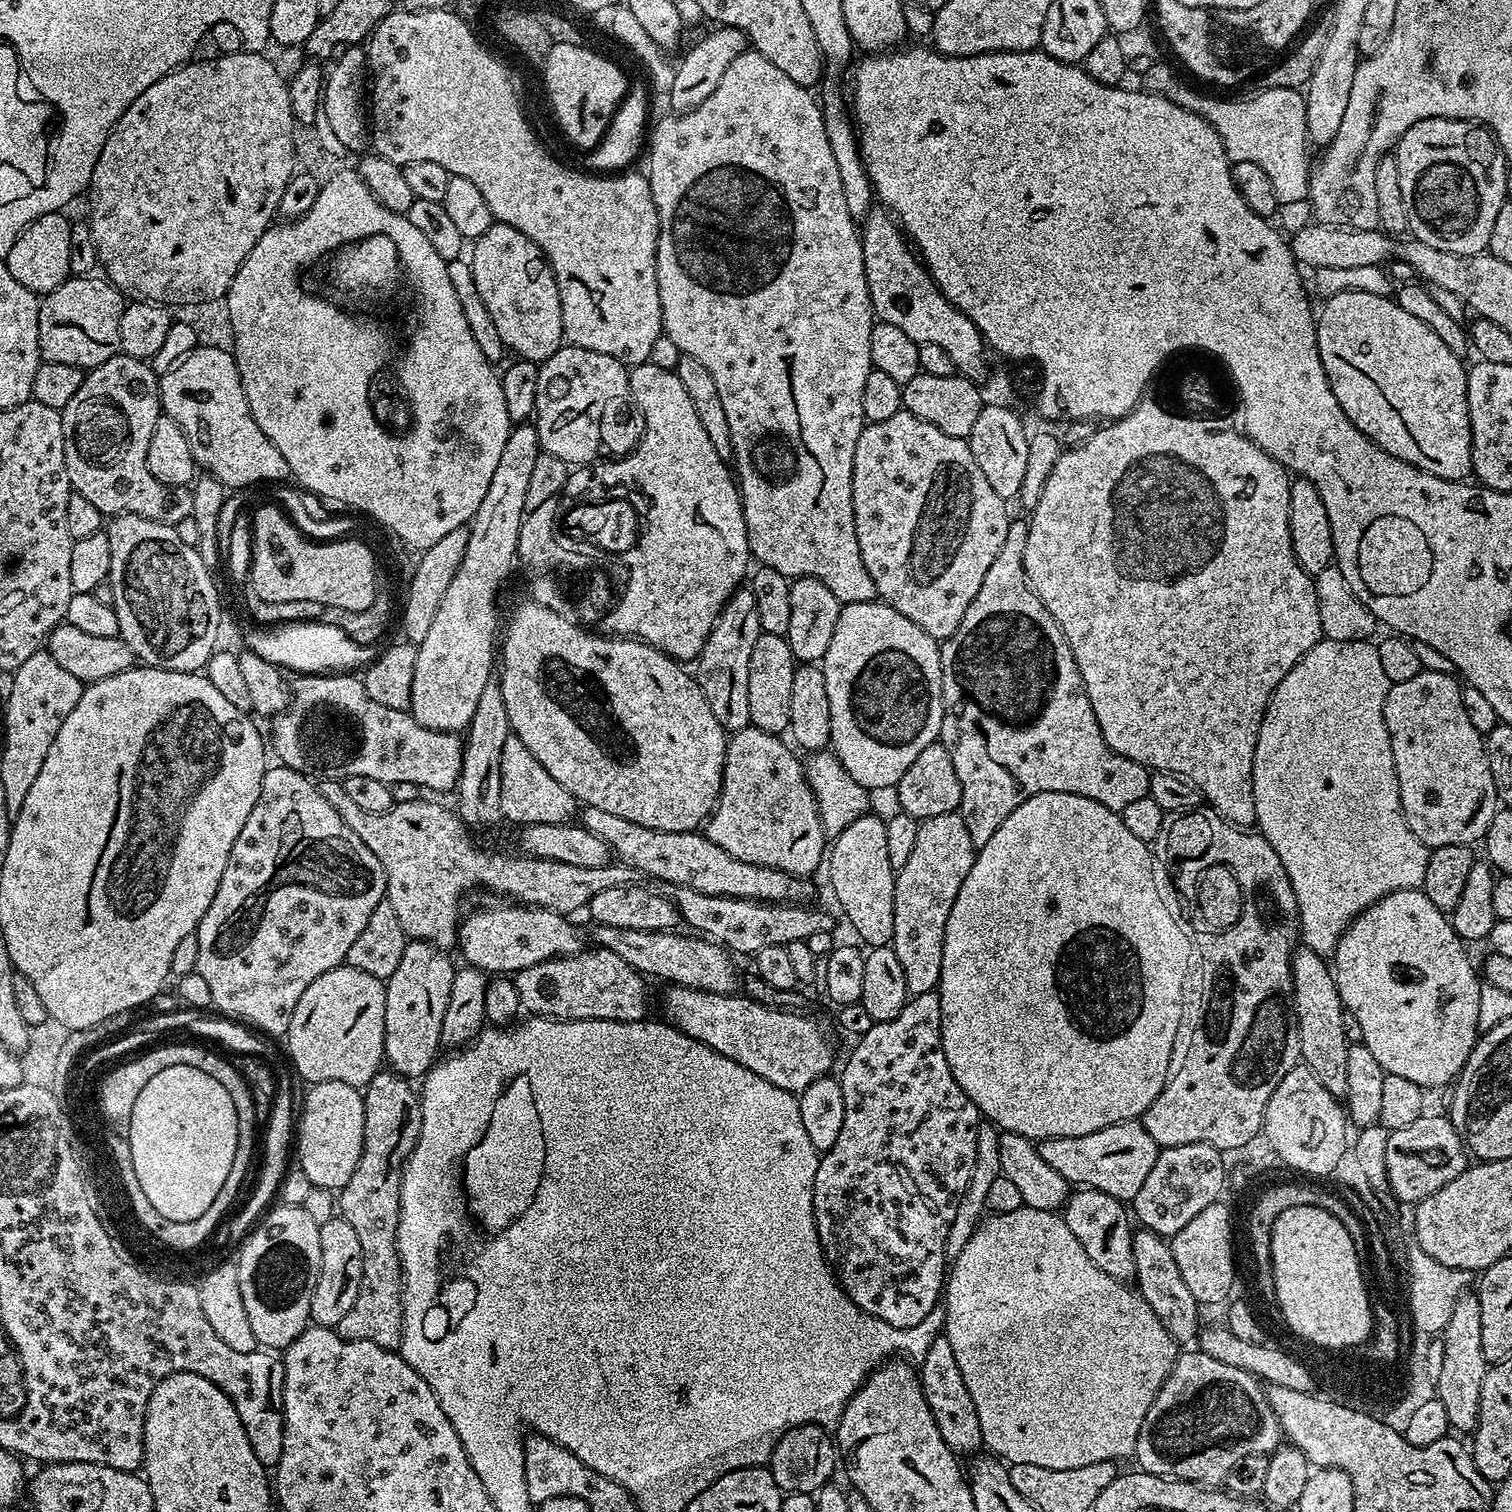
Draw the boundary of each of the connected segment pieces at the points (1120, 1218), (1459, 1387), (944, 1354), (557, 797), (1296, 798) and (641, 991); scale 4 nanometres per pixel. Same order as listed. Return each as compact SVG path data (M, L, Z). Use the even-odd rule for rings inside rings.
M1081 1187L1069 1195L1062 1207L1062 1215L1066 1226L1070 1226L1070 1234L1082 1242L1082 1250L1098 1266L1098 1270L1106 1270L1110 1278L1131 1281L1135 1277L1134 1255L1131 1250L1132 1227L1128 1225L1129 1213L1124 1213L1125 1205L1115 1200L1110 1194L1099 1192L1096 1188Z
M1475 1291L1461 1292L1454 1302L1454 1310L1450 1310L1450 1320L1446 1322L1442 1333L1442 1341L1442 1366L1436 1380L1435 1399L1442 1402L1449 1425L1457 1433L1471 1434L1476 1431L1482 1382L1490 1367L1490 1361L1482 1354L1482 1310L1480 1297Z
M943 1334L930 1342L923 1360L919 1361L918 1375L926 1406L930 1406L930 1414L934 1416L934 1422L938 1426L938 1434L942 1434L942 1442L946 1442L946 1446L954 1453L975 1453L975 1448L979 1449L982 1444L978 1410L974 1410L974 1398L970 1398L970 1390L966 1390L966 1382L962 1382L962 1370L958 1370L954 1350Z
M508 735L500 760L501 810L505 821L513 820L516 826L526 824L567 824L577 815L578 801L522 746L516 736Z
M1329 566L1326 570L1315 573L1316 593L1318 594L1318 606L1322 614L1322 630L1324 636L1310 649L1304 657L1297 662L1294 670L1278 682L1274 694L1268 703L1266 714L1262 718L1262 726L1258 730L1258 746L1254 750L1254 774L1252 785L1254 786L1254 810L1256 811L1255 827L1260 835L1264 836L1274 846L1274 854L1286 866L1286 874L1292 883L1292 889L1296 895L1296 905L1300 911L1300 930L1303 947L1314 950L1319 956L1331 957L1336 950L1336 943L1340 936L1348 929L1353 918L1359 912L1369 908L1376 900L1381 900L1390 892L1397 892L1403 888L1420 888L1426 878L1426 866L1430 849L1410 830L1410 826L1404 817L1402 810L1402 798L1398 790L1398 774L1394 766L1394 750L1390 746L1390 734L1386 730L1384 721L1384 703L1386 694L1391 690L1392 683L1386 678L1386 670L1382 670L1382 658L1378 658L1376 644L1366 641L1375 634L1378 629L1378 621L1369 608L1350 590L1346 578L1342 578L1342 570L1335 566Z
M597 947L596 952L581 950L571 956L555 956L544 962L526 966L515 973L516 994L521 1009L532 1016L542 1016L549 1020L621 1020L634 1022L649 1015L648 992L644 989L645 977L634 971L625 960L618 958L609 948Z

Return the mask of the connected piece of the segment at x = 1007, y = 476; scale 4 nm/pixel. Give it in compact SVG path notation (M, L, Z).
M985 404L974 422L974 430L970 430L966 438L970 454L974 454L974 462L978 462L978 470L982 470L994 494L1005 502L1015 501L1022 490L1030 435L1029 429L1024 429L1019 414L1011 410L1009 405Z

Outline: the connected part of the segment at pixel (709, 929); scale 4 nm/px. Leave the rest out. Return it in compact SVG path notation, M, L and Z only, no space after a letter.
M673 887L670 899L676 905L680 919L686 925L697 928L701 937L721 946L729 953L748 952L755 954L766 946L786 945L790 942L806 940L810 934L823 931L832 932L832 916L828 912L819 912L816 908L803 908L800 902L770 904L762 900L730 898L714 894L698 894L698 890Z

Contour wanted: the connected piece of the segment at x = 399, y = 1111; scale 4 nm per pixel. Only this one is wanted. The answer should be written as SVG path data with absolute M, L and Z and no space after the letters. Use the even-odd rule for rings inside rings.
M381 1070L363 1089L364 1097L364 1137L362 1154L350 1182L339 1189L338 1212L343 1220L350 1222L354 1235L362 1246L362 1282L358 1286L358 1298L350 1306L342 1322L338 1322L334 1331L344 1340L354 1342L374 1342L389 1350L399 1349L404 1333L404 1272L400 1268L400 1255L396 1245L398 1222L400 1221L400 1183L404 1177L404 1166L408 1155L414 1150L420 1137L420 1098L417 1089L411 1088L409 1081L397 1072Z

